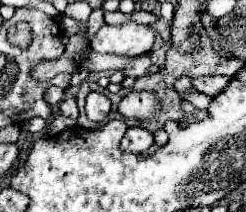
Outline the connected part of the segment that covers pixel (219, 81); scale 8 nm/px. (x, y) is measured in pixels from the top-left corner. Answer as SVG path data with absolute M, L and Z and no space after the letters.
M202 76L202 78L194 78L192 86L198 92L204 92L208 96L216 96L228 86L228 82L230 82L228 76Z

